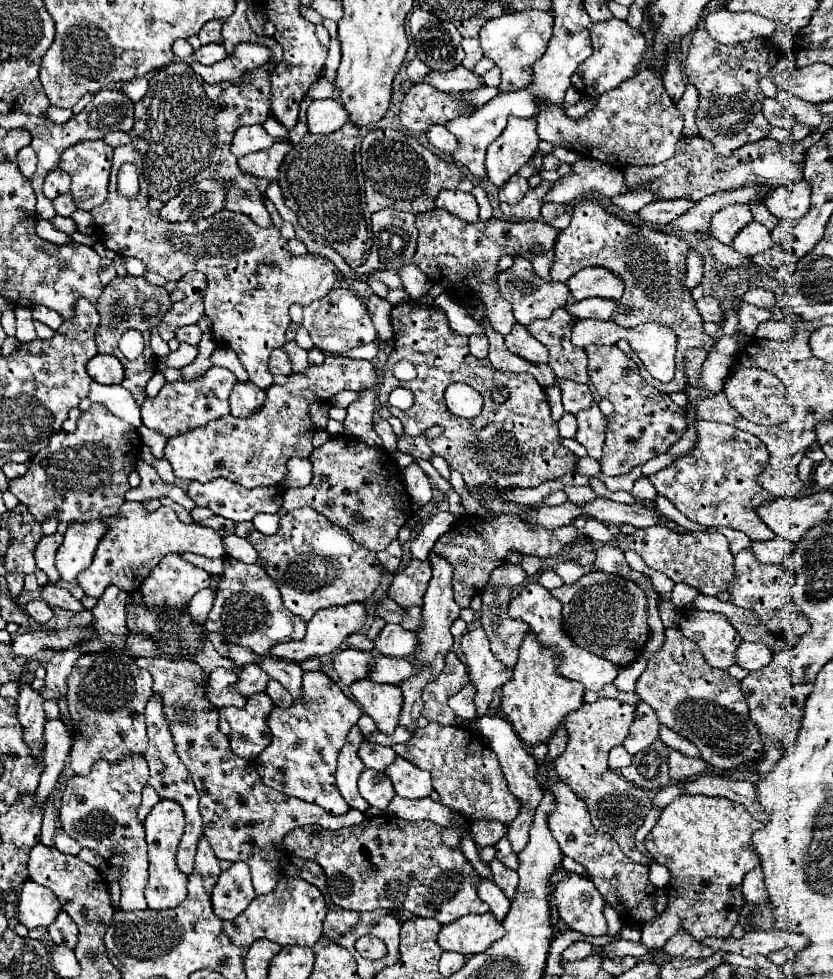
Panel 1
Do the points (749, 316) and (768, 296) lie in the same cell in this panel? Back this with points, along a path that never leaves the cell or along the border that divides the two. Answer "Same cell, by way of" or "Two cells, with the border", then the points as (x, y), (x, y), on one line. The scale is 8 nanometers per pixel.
Two cells, with the border (743, 302), (749, 303), (750, 305), (755, 305), (756, 307), (761, 307), (762, 309), (771, 310)

